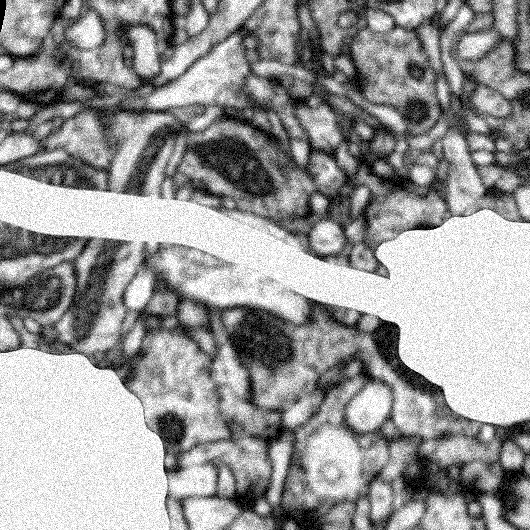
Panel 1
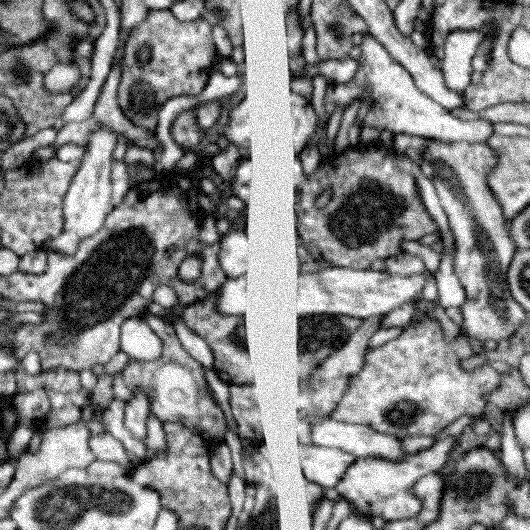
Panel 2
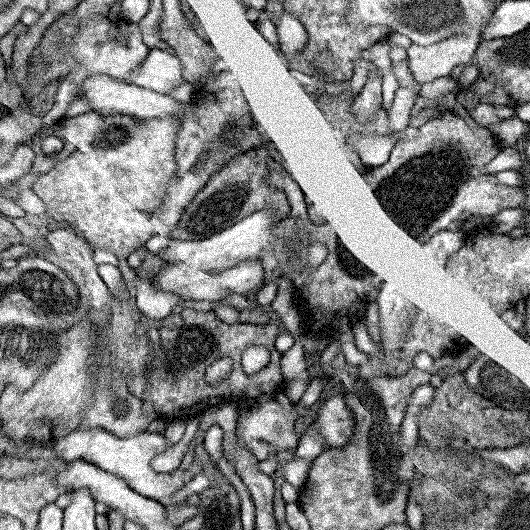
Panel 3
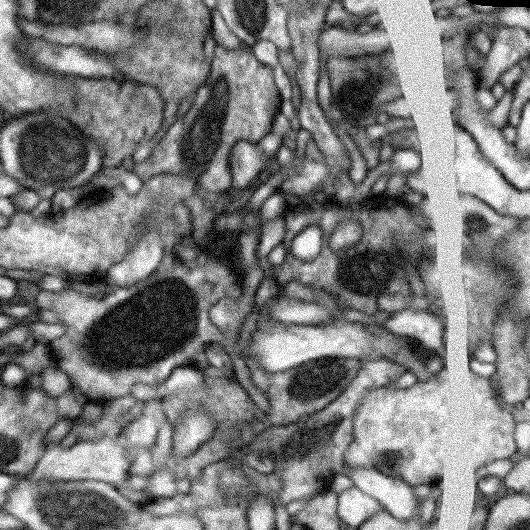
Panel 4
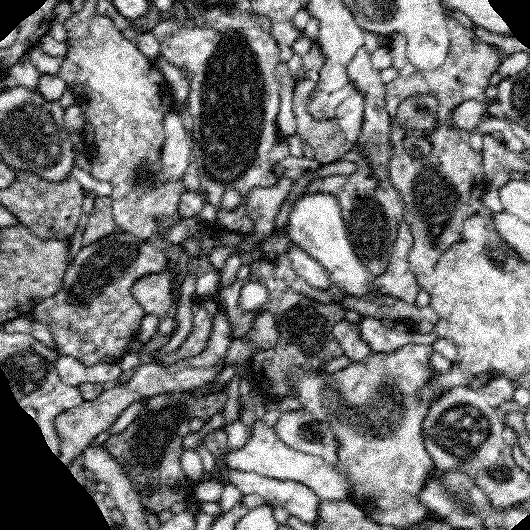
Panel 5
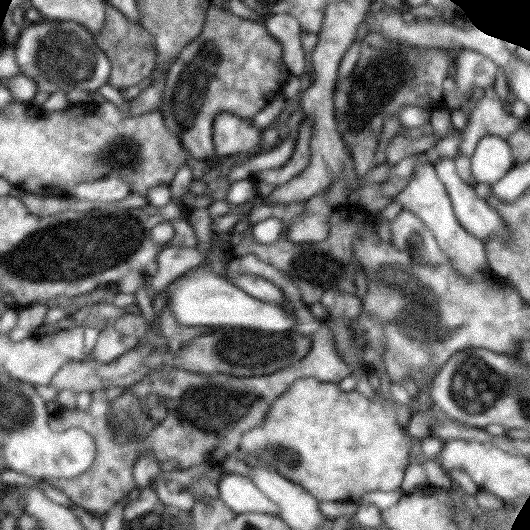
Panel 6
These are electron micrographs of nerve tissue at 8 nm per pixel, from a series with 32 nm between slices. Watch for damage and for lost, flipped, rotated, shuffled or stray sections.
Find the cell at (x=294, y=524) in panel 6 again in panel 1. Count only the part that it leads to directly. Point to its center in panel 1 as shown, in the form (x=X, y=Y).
(x=192, y=479)

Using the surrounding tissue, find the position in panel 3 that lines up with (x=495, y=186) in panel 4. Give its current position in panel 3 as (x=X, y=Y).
(x=104, y=455)

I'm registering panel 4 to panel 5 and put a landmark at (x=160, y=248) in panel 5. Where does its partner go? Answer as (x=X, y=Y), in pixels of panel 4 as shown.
(x=211, y=193)

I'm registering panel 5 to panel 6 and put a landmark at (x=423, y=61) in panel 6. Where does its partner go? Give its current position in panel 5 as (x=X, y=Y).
(x=149, y=491)

